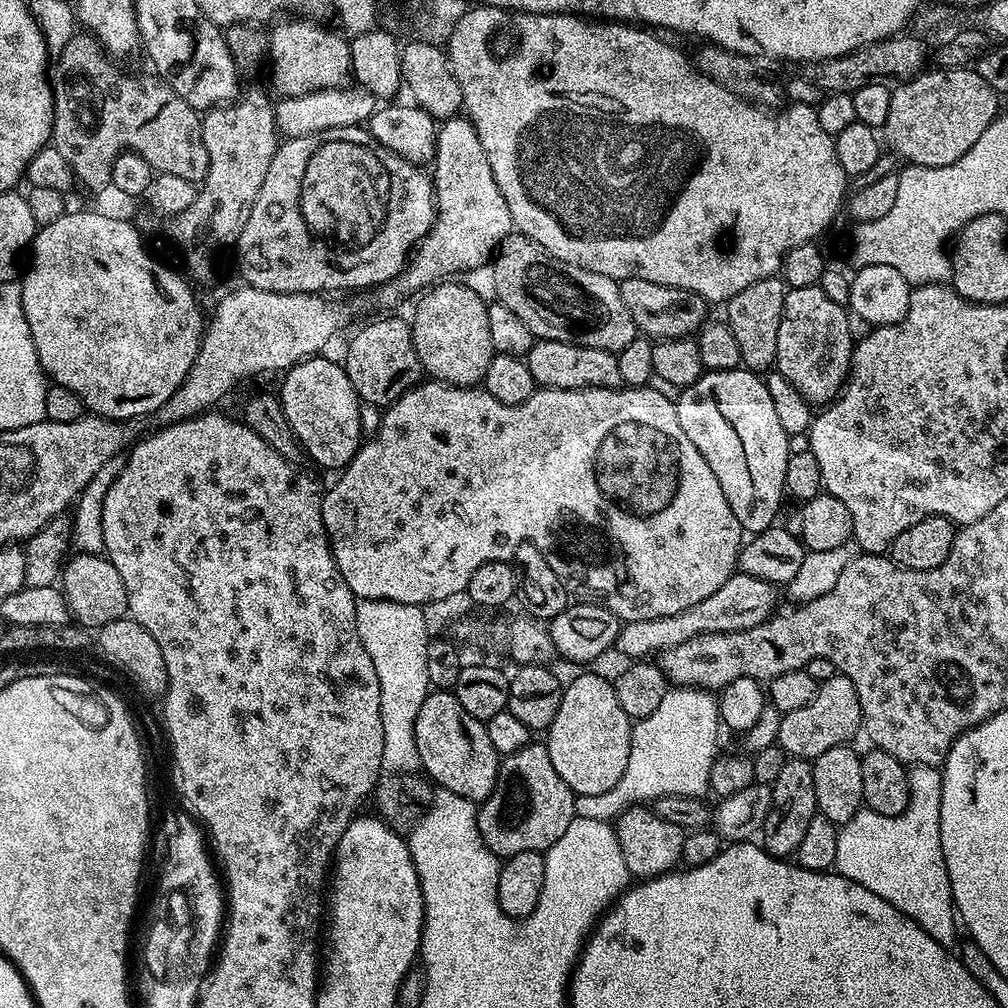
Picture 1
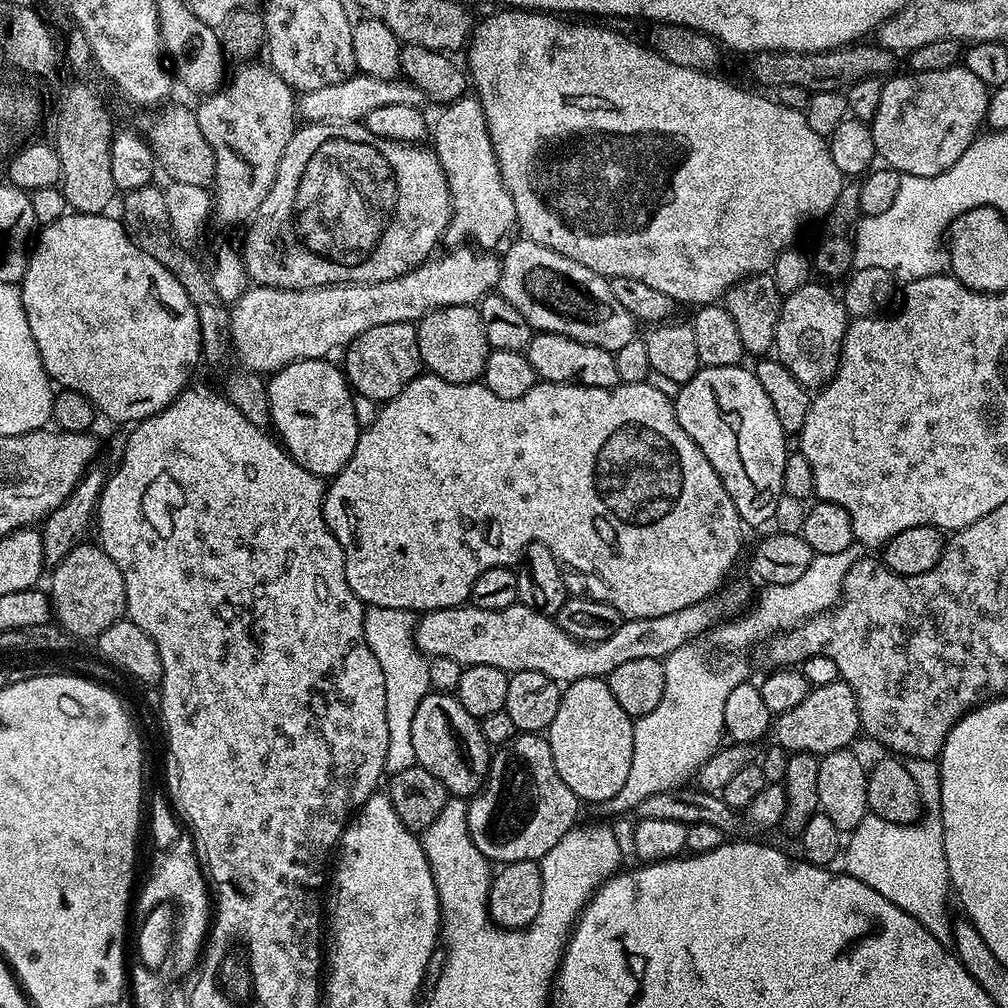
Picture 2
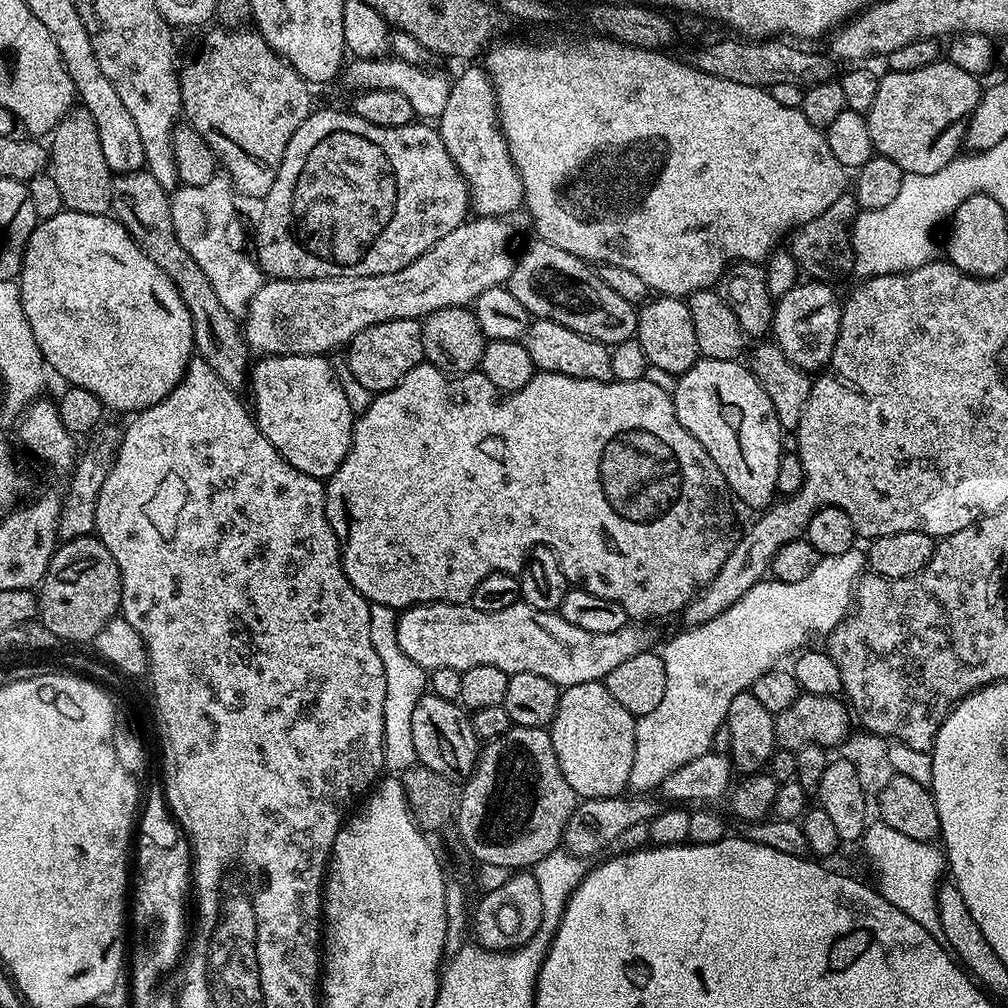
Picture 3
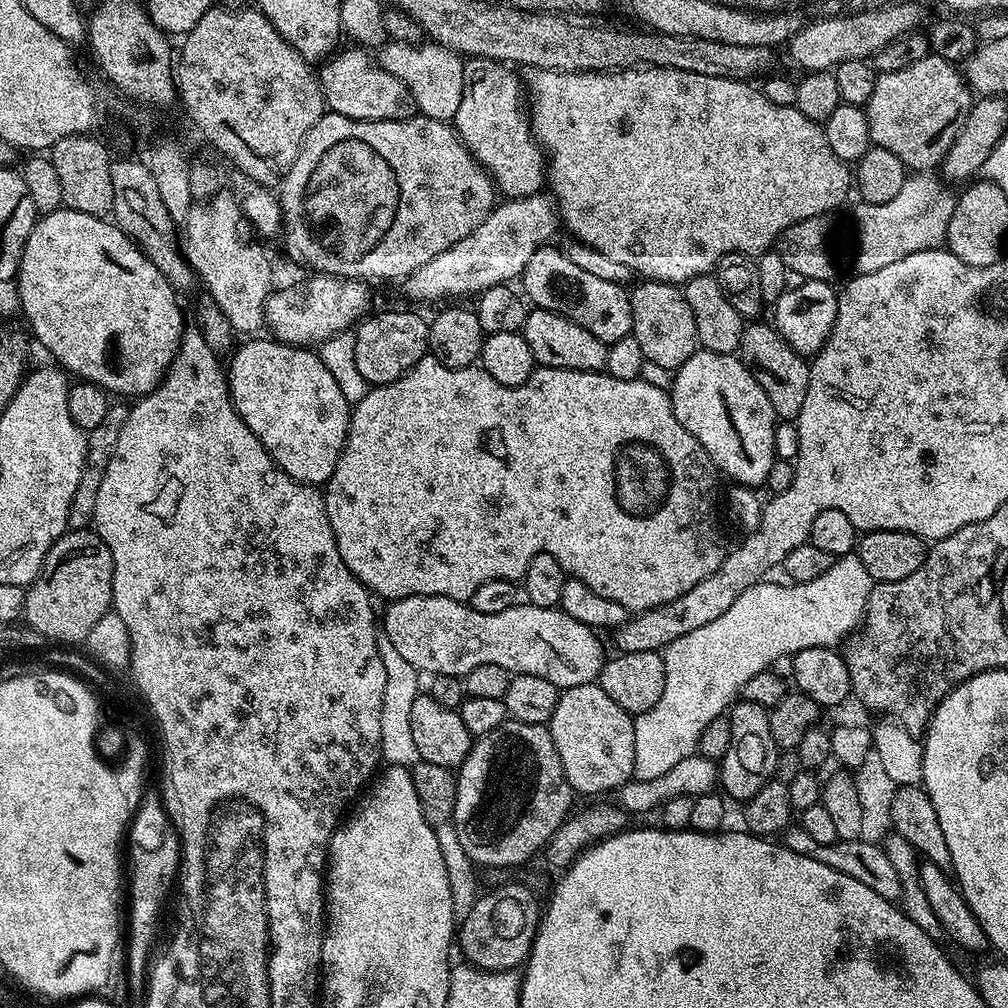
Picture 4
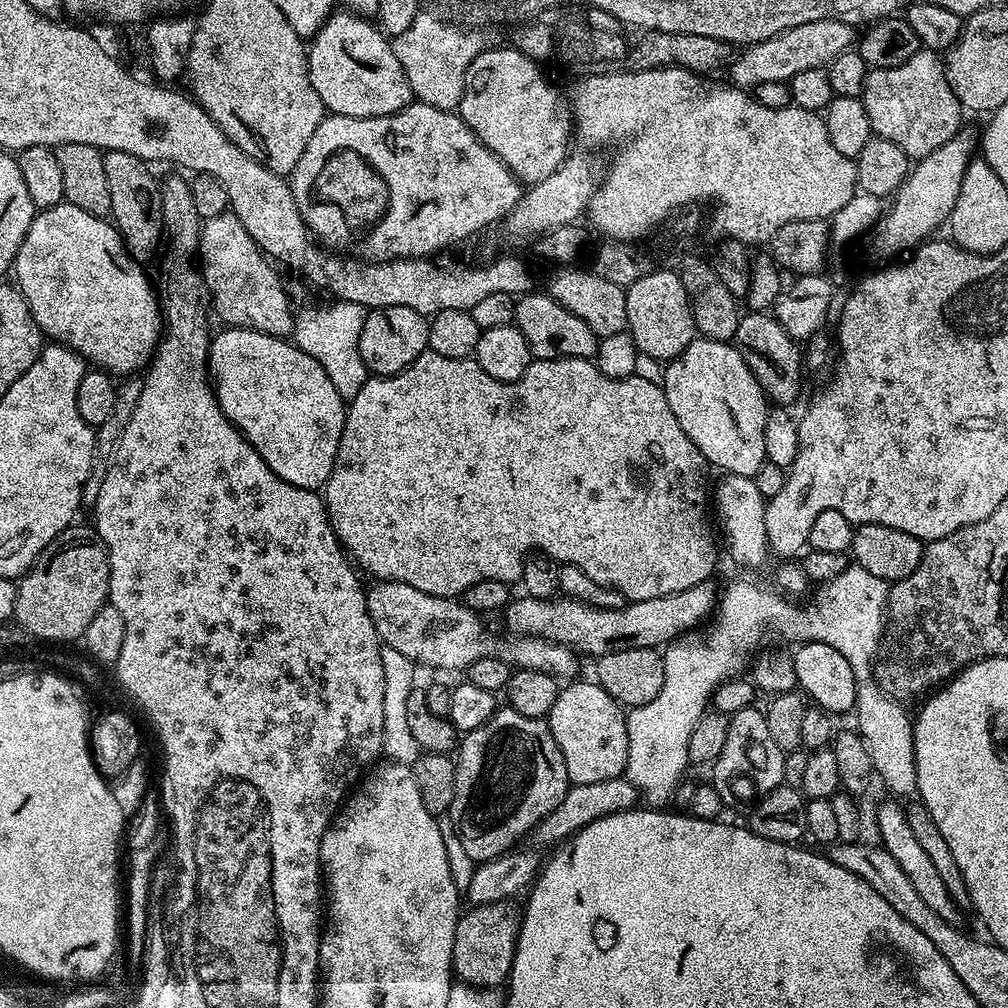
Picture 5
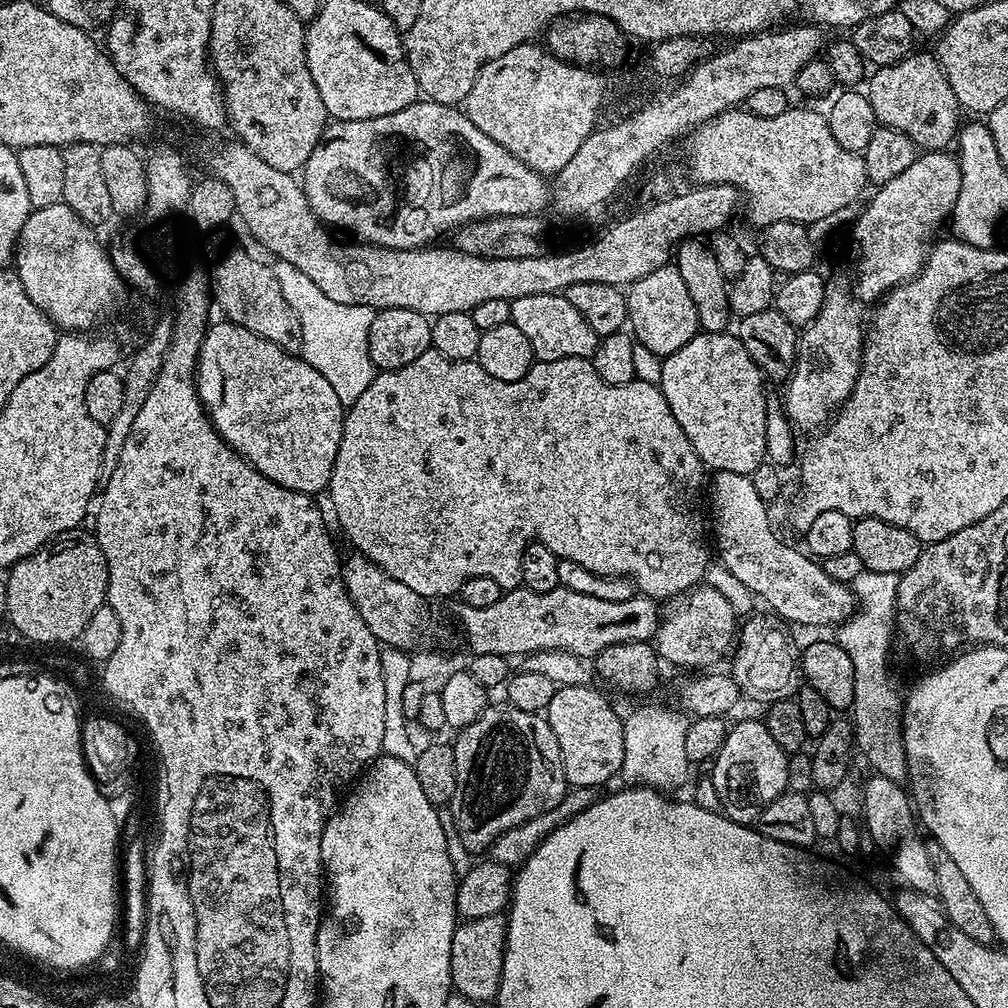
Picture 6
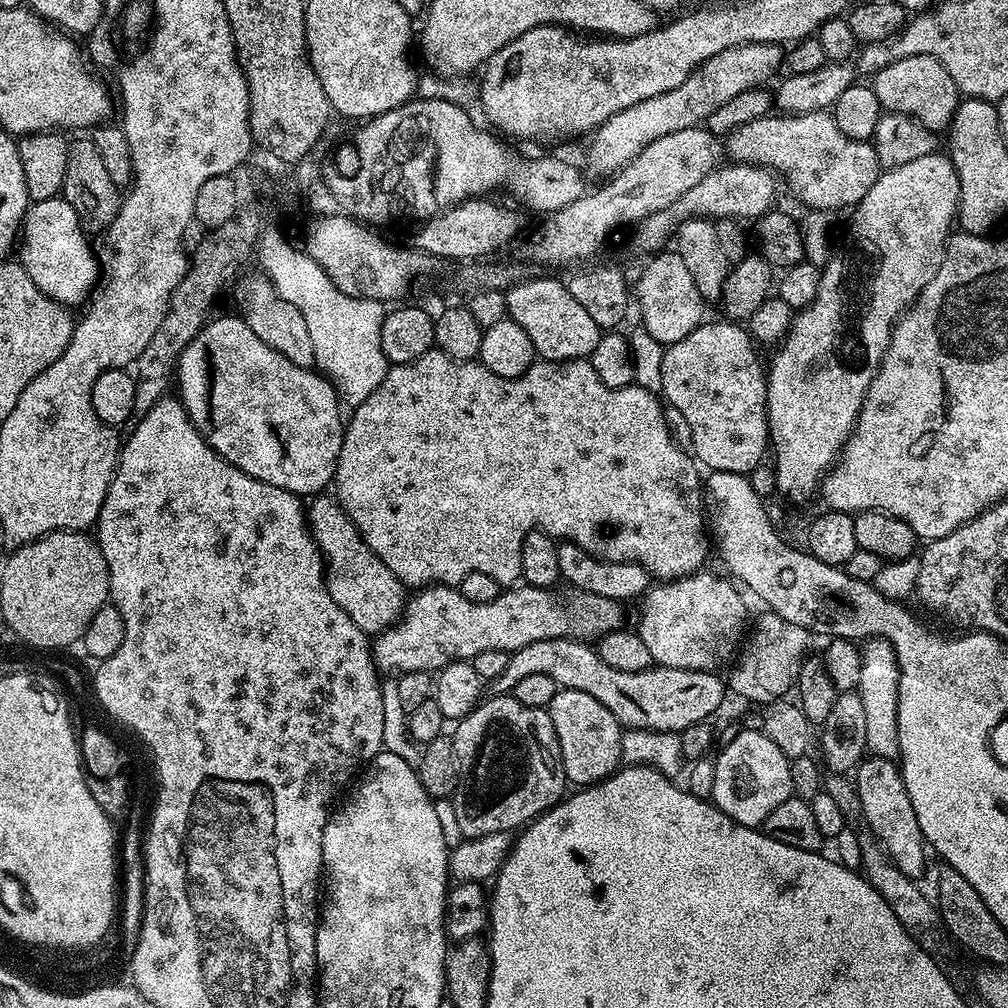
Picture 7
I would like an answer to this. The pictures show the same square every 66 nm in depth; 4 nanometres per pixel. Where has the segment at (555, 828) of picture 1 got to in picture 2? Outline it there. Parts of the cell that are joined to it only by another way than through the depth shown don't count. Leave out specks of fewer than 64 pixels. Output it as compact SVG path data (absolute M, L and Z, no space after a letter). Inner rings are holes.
M535 732L519 733L491 753L488 777L467 805L474 846L489 862L497 860L500 866L523 860L540 862L555 853L556 847L565 843L582 808L574 790L554 770L554 754L550 754L547 739Z

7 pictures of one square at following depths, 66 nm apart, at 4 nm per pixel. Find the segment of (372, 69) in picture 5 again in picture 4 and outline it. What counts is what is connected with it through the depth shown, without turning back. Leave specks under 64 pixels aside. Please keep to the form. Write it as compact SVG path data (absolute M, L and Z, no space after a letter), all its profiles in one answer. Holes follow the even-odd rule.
M350 47L345 52L337 51L319 65L318 79L325 105L331 111L355 120L406 120L417 115L418 109L412 103L410 90L406 90L394 74L382 70L363 47Z

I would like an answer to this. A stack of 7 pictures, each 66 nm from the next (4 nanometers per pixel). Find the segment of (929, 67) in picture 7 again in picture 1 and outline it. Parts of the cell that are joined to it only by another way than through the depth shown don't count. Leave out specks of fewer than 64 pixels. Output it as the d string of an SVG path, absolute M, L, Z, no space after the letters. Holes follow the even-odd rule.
M975 67L925 70L913 80L897 83L892 88L882 136L887 147L901 161L908 160L904 162L909 165L950 166L982 138L986 126L995 122L1002 108L1000 100L990 82L984 81Z

